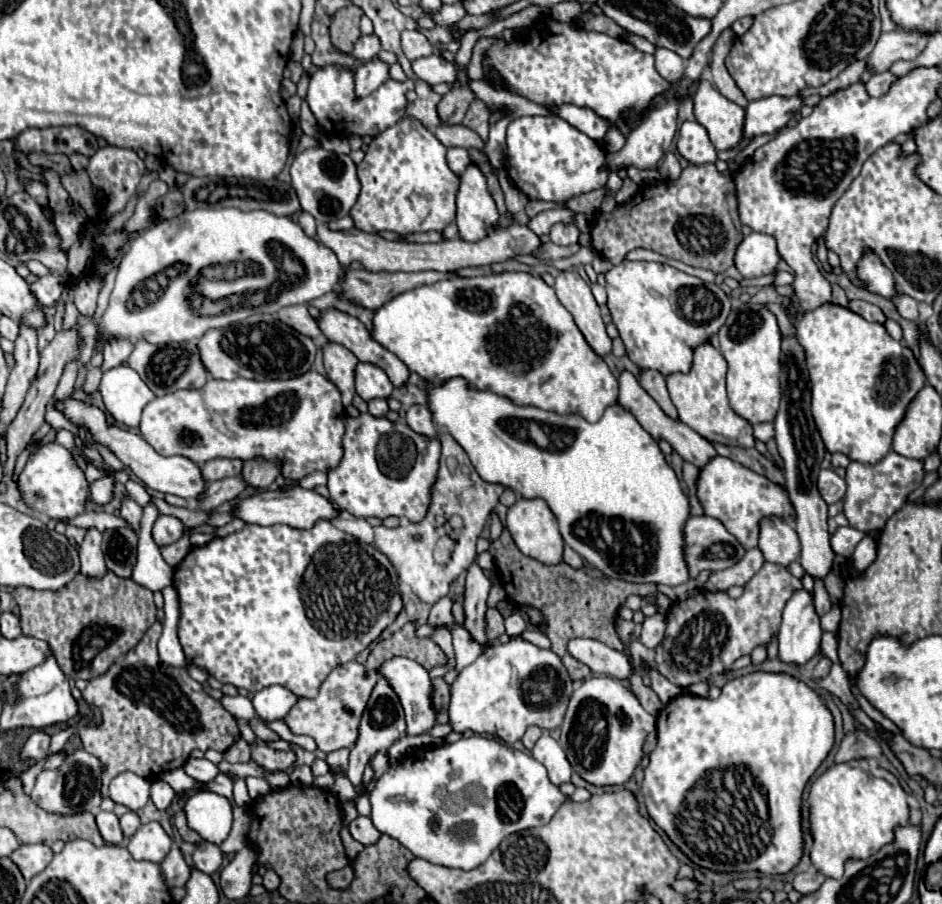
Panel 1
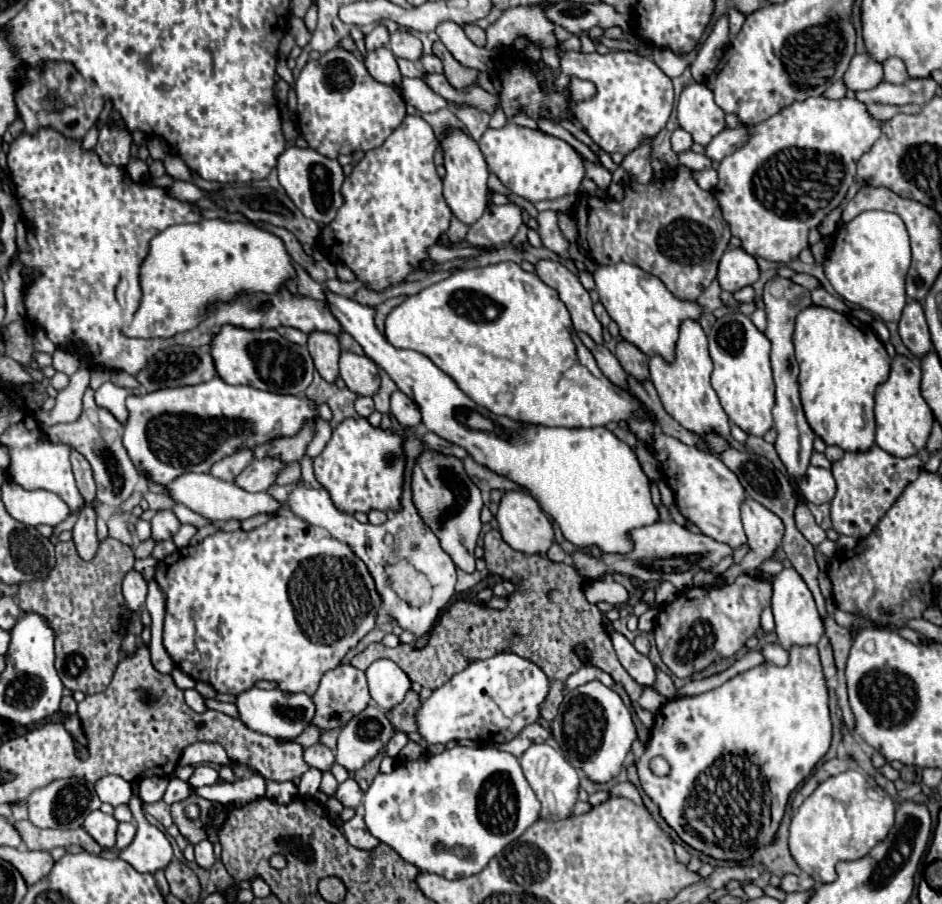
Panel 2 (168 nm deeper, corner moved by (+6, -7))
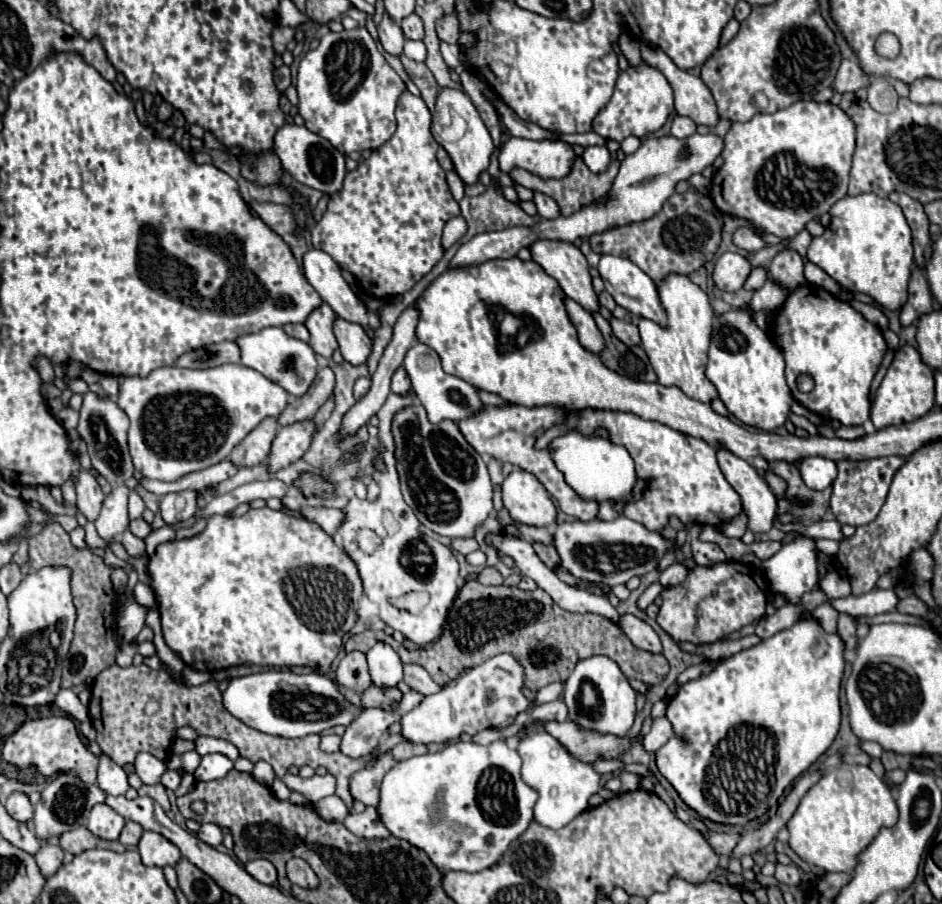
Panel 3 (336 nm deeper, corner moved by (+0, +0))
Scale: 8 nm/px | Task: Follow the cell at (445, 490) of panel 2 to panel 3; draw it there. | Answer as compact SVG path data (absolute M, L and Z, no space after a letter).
M412 404L404 410L396 412L396 418L392 420L392 436L394 436L394 456L396 456L396 470L400 476L400 488L402 496L416 514L416 518L432 532L442 536L464 536L472 538L474 530L488 518L492 512L492 482L486 470L486 464L482 456L466 442L466 438L460 434L460 428L456 422L438 422L432 424L426 416L424 406Z

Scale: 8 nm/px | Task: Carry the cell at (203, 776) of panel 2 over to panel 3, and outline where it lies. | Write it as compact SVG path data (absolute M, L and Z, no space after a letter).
M206 754L202 756L202 762L198 770L194 772L196 780L218 780L224 778L234 768L234 762L226 758L224 754Z

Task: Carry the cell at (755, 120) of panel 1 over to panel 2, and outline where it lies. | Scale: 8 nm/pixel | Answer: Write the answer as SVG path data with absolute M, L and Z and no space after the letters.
M738 125L734 129L724 129L722 133L718 133L710 145L706 147L706 155L712 159L712 161L722 161L724 157L728 157L730 153L736 151L738 145L744 145L746 143L746 137L750 137L750 131L748 131L748 125Z

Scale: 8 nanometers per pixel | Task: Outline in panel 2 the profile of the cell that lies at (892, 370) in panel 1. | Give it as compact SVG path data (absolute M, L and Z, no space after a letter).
M812 305L804 311L798 313L796 317L796 329L794 329L794 351L796 351L796 361L800 365L800 377L798 377L798 383L800 383L800 397L802 397L802 405L804 405L804 413L806 413L806 419L810 421L810 427L814 429L814 433L826 443L826 445L836 445L844 451L850 453L850 449L870 449L870 445L874 445L874 389L886 381L886 373L890 373L890 357L882 345L882 341L878 339L878 335L874 333L874 329L868 325L868 323L862 323L858 321L854 315L850 313L838 313L838 311L832 311L832 309L826 309L826 307L818 307L818 305Z

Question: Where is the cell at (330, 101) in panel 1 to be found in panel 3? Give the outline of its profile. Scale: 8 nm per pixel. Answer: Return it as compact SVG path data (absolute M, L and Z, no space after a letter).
M358 26L354 30L342 30L342 32L328 32L320 38L320 44L316 50L310 50L298 66L298 78L296 78L296 90L298 90L298 110L300 116L306 120L306 128L314 134L320 134L326 138L336 150L342 154L350 154L354 150L376 150L384 142L392 138L396 132L396 102L398 96L404 90L404 82L400 76L388 66L380 50L376 48L376 42L368 34L364 26Z

